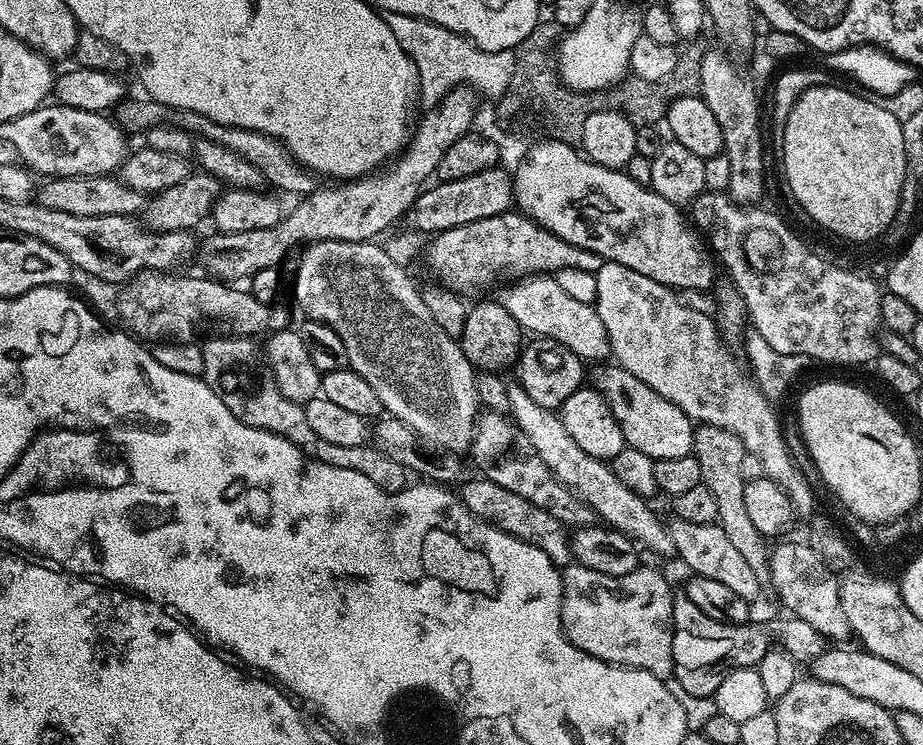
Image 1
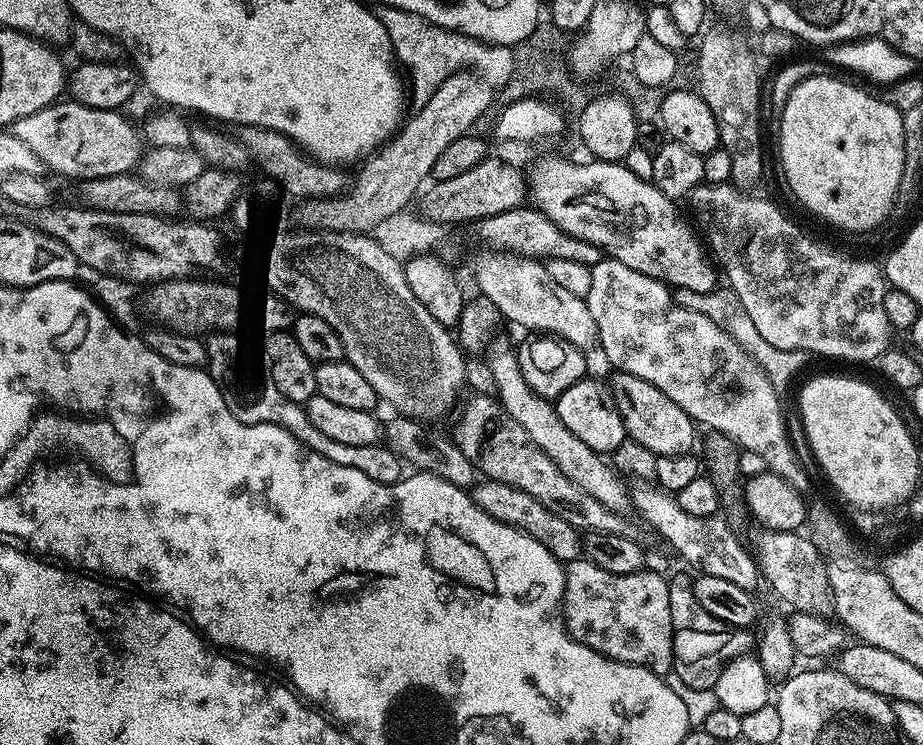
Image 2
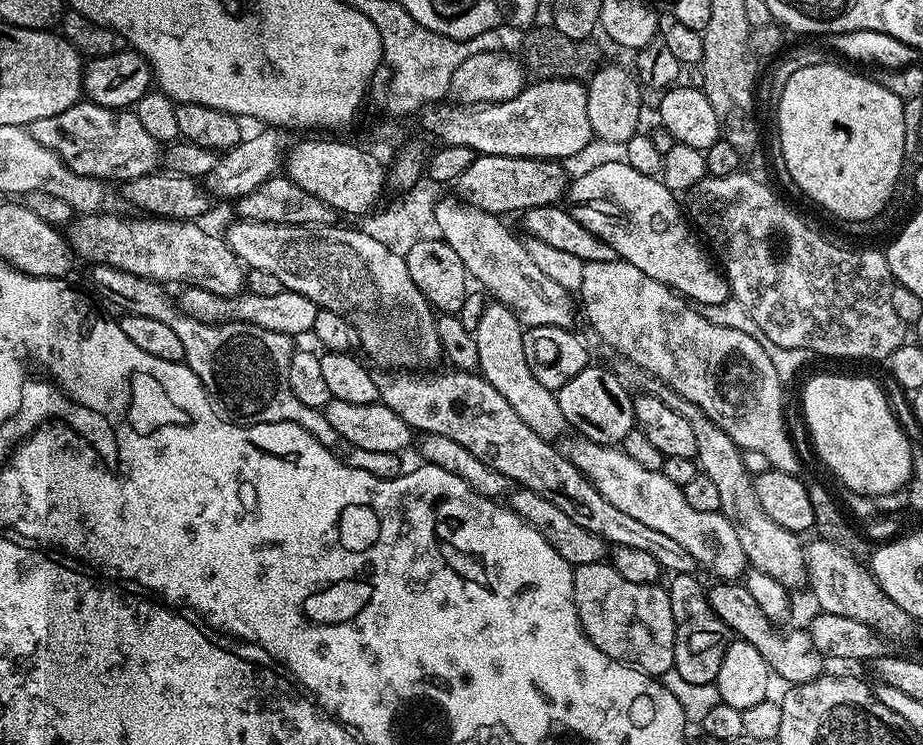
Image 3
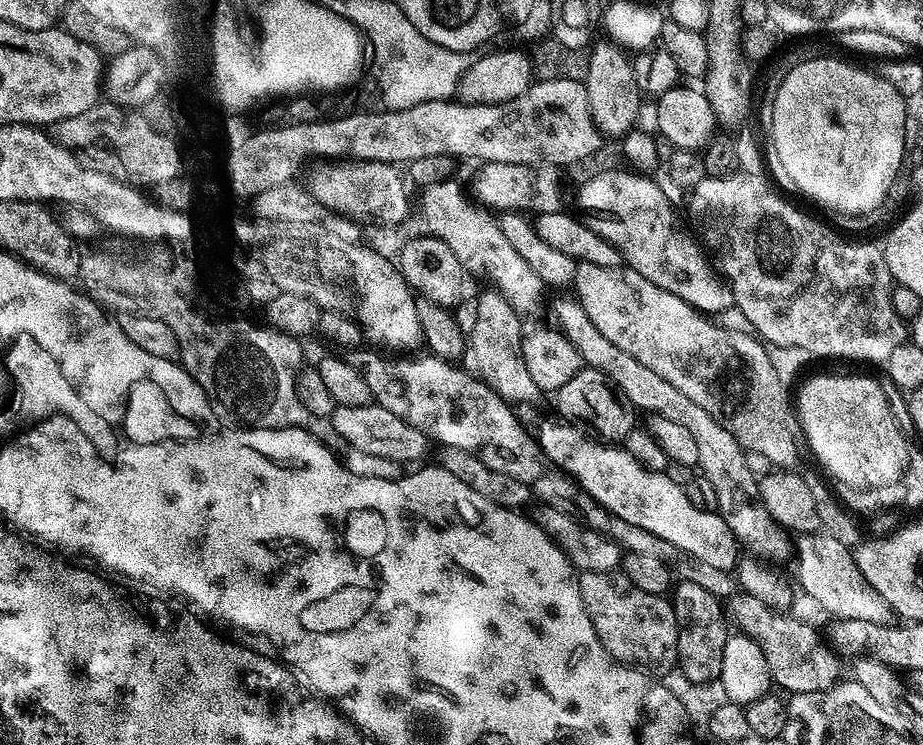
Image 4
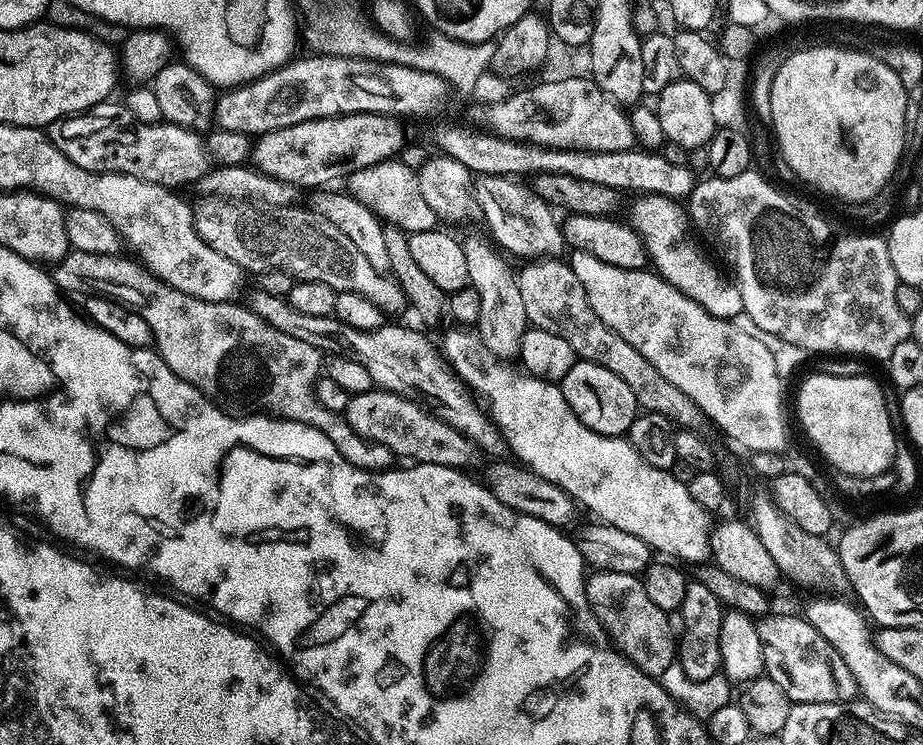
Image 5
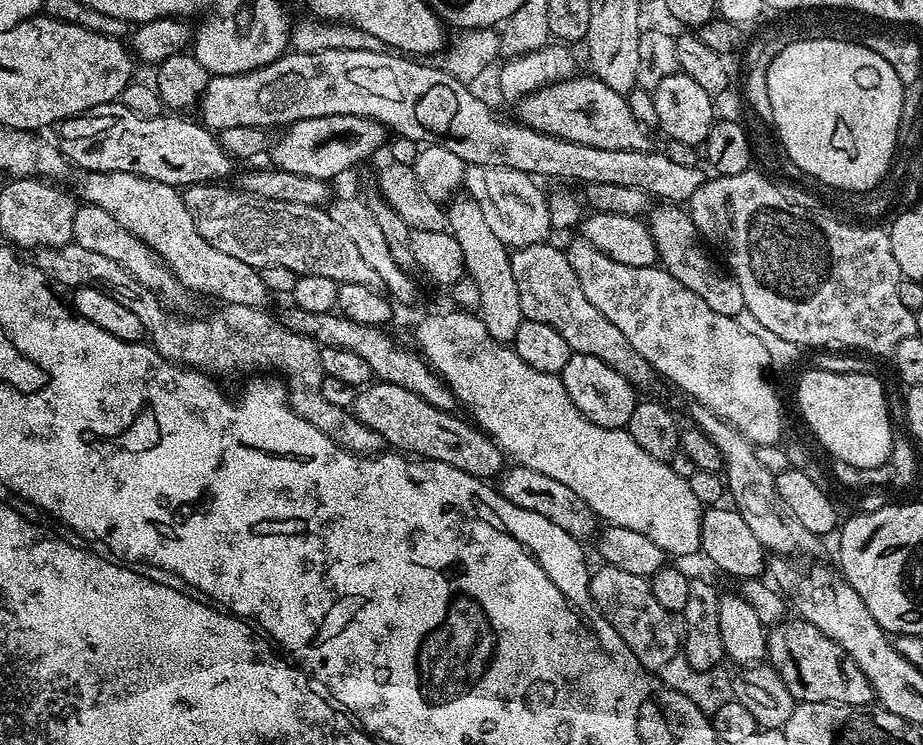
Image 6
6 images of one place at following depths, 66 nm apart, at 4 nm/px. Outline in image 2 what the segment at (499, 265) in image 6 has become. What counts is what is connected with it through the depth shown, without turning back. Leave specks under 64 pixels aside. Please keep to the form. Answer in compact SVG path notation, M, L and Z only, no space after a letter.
M500 348L492 357L487 357L486 362L490 366L490 374L494 374L495 395L498 397L501 406L530 434L534 446L538 446L554 462L562 474L566 474L572 482L578 482L582 490L598 498L602 506L615 512L624 512L630 504L630 490L620 482L621 475L613 468L601 453L590 450L586 442L582 442L572 431L566 427L566 422L558 418L556 406L553 401L547 400L545 396L539 396L526 382L526 378L520 369L520 363L513 349Z

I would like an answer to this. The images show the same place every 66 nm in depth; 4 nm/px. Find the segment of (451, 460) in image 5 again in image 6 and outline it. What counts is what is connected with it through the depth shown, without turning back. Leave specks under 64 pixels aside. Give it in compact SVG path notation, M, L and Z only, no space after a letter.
M373 382L367 388L359 389L354 405L354 415L370 430L378 430L388 445L401 453L434 462L446 462L446 466L454 466L485 482L499 477L506 464L506 456L500 445L485 431L459 420L454 413L434 407L419 394L400 385L385 382Z

